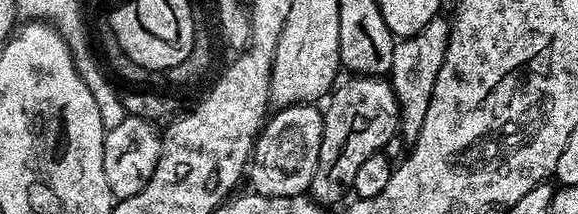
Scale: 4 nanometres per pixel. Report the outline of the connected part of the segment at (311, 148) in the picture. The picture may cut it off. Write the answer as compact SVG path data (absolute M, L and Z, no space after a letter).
M311 103L290 105L272 112L255 138L249 162L250 188L263 197L297 197L306 194L317 171L323 134L322 112Z

